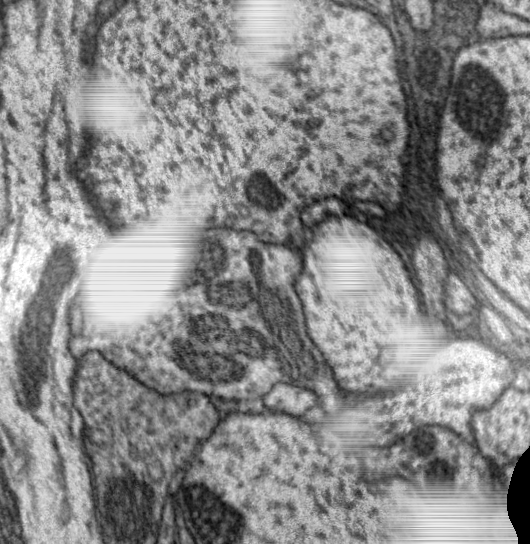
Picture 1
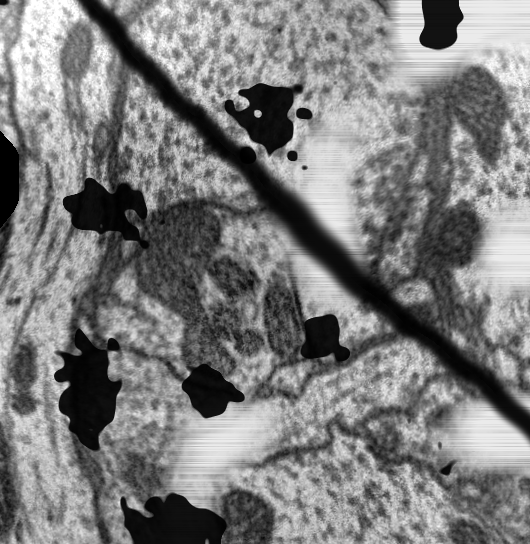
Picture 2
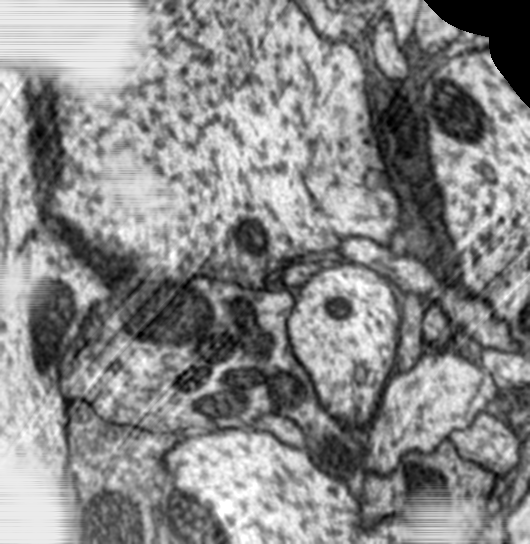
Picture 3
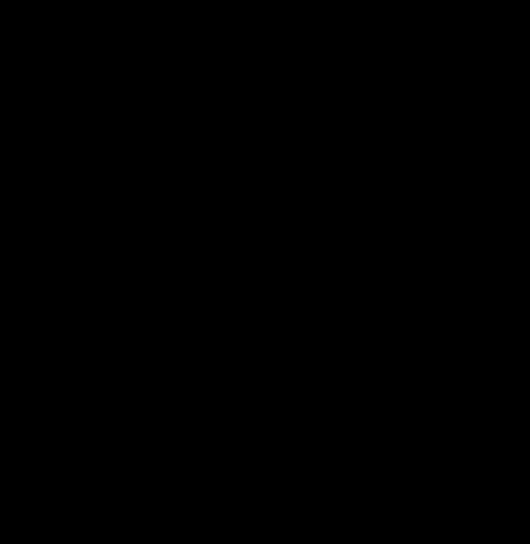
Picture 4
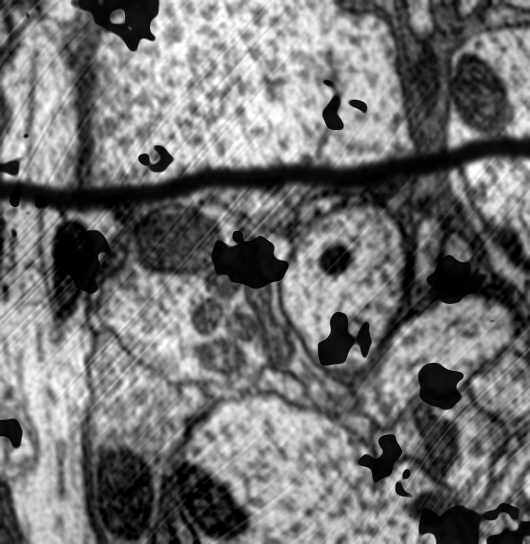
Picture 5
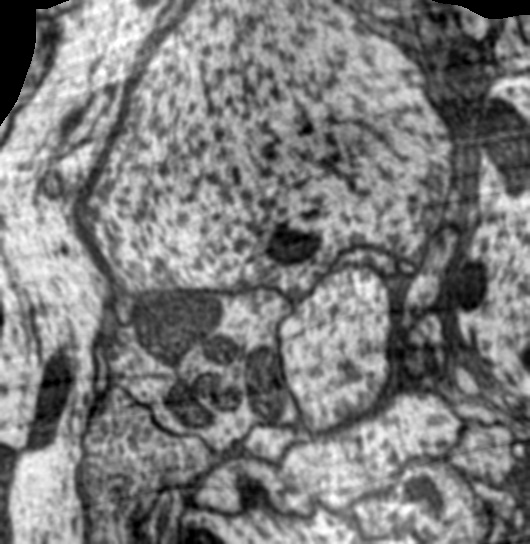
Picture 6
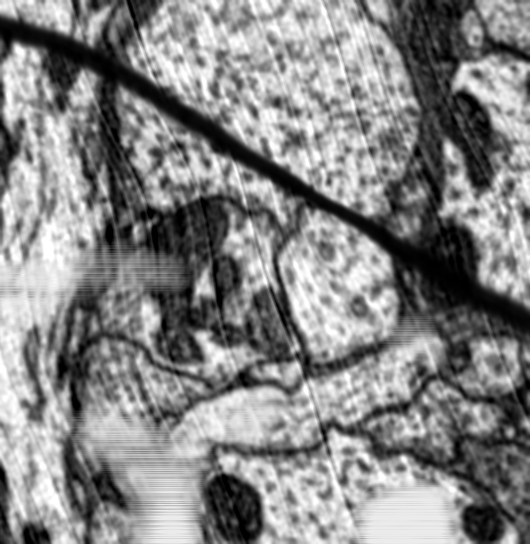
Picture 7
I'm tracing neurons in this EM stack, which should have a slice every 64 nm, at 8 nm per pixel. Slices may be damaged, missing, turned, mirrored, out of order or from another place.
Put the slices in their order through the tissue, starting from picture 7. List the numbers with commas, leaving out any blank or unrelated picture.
7, 2, 6, 1, 5, 3

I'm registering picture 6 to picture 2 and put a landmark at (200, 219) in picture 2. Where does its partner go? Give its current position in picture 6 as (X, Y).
(200, 304)

